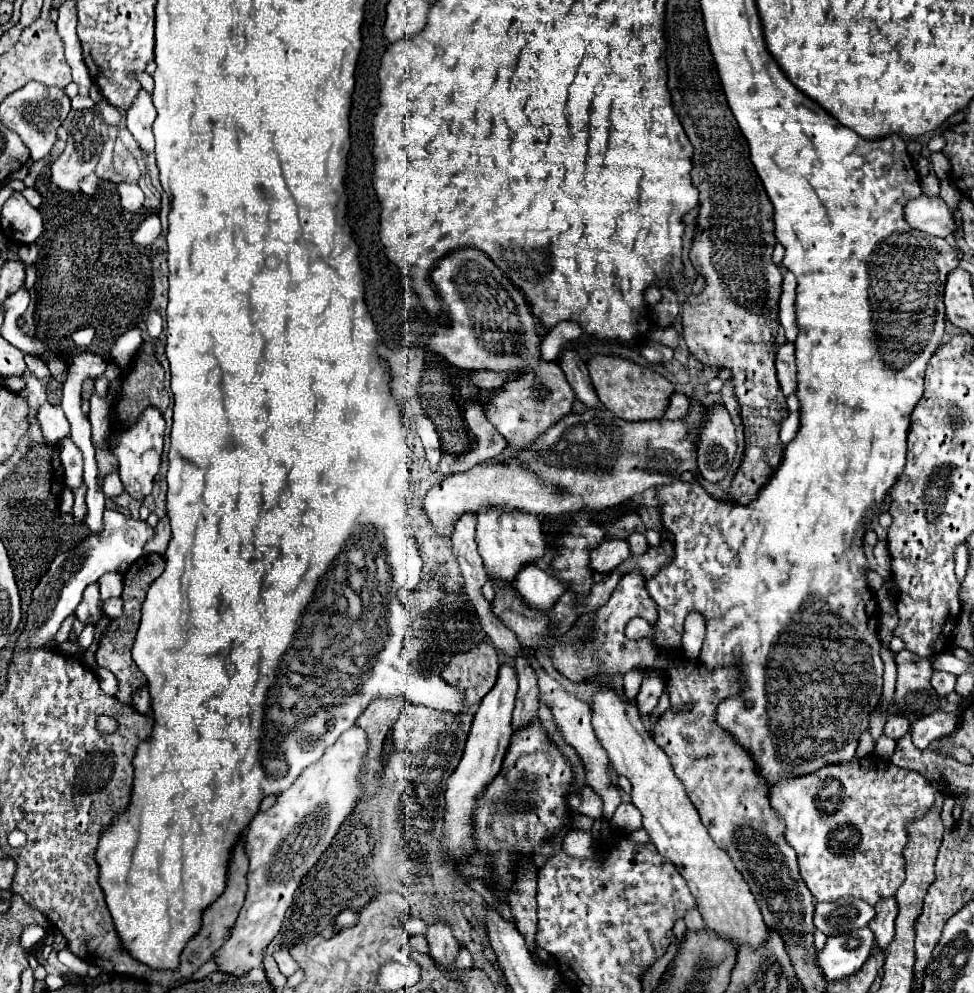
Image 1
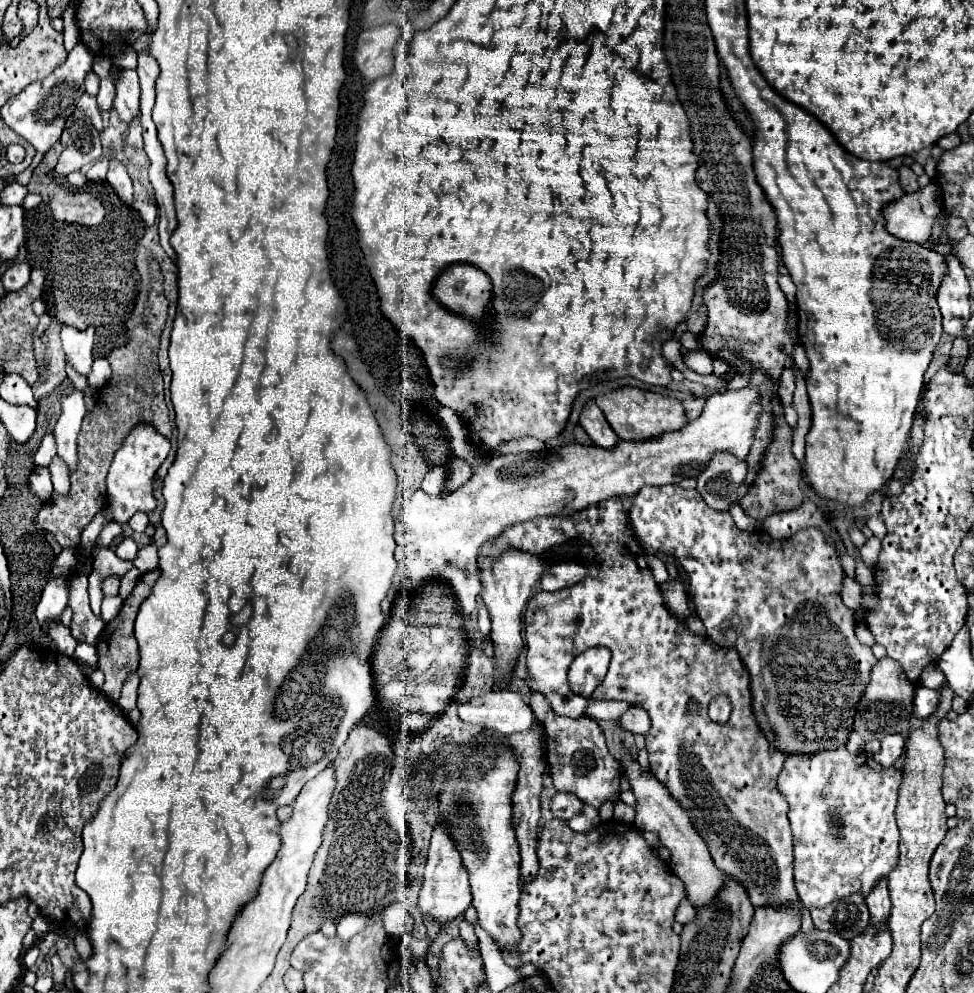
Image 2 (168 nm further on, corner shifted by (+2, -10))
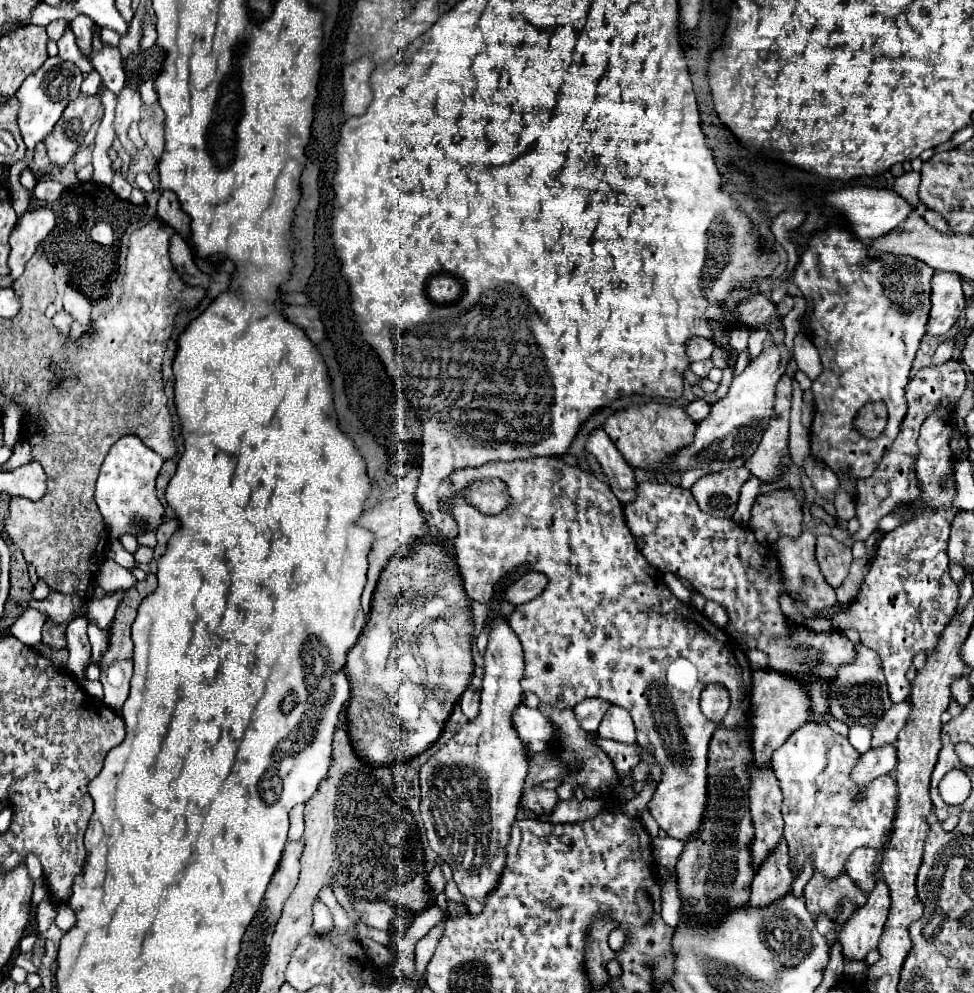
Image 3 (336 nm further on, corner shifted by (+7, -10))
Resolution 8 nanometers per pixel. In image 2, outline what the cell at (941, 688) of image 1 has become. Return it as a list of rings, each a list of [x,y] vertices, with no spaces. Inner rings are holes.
[[[917,686],[915,694],[913,694],[913,716],[915,718],[929,718],[929,714],[935,712],[939,702],[939,692],[925,688],[925,686]]]

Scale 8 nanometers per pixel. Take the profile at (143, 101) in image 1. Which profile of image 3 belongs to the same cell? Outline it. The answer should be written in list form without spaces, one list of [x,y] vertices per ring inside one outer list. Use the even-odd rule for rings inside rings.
[[[102,46],[100,54],[96,54],[92,58],[92,64],[100,72],[102,84],[108,90],[112,90],[114,94],[120,94],[120,90],[126,86],[126,74],[122,68],[122,56],[120,56],[118,48]]]

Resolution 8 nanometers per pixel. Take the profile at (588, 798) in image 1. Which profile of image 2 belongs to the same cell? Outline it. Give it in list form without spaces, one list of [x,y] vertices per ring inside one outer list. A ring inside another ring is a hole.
[[[557,792],[551,798],[551,812],[559,820],[571,820],[573,816],[577,816],[581,812],[581,806],[583,806],[583,802],[579,802],[579,798],[573,794]]]

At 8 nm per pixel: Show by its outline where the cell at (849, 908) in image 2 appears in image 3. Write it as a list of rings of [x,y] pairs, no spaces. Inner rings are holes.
[[[848,876],[834,878],[832,882],[824,882],[824,878],[810,878],[804,888],[804,900],[812,916],[824,914],[834,920],[842,912],[842,900],[850,900],[860,908],[864,906],[866,896]]]

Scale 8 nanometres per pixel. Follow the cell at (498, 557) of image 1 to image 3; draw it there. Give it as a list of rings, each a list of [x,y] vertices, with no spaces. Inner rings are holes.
[[[494,608],[490,614],[490,636],[488,648],[484,652],[484,684],[482,684],[482,702],[480,714],[476,720],[470,720],[462,726],[458,734],[454,734],[436,754],[432,754],[426,764],[420,768],[420,786],[422,786],[422,800],[420,812],[428,832],[430,848],[452,868],[454,882],[458,884],[460,892],[466,898],[474,898],[484,902],[490,892],[500,884],[504,866],[506,866],[506,846],[510,842],[510,830],[516,820],[522,786],[528,772],[528,752],[526,746],[520,742],[518,734],[512,730],[512,712],[522,700],[520,678],[524,670],[522,646],[516,638],[514,630],[504,620],[504,612]]]

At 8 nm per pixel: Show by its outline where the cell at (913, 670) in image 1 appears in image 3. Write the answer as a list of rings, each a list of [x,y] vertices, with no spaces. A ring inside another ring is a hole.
[[[862,644],[856,646],[856,652],[858,652],[856,662],[838,668],[838,672],[832,680],[832,710],[830,710],[830,714],[834,718],[846,722],[848,726],[862,724],[862,726],[872,728],[880,720],[880,716],[892,706],[892,700],[890,700],[886,680],[882,676],[880,656]]]

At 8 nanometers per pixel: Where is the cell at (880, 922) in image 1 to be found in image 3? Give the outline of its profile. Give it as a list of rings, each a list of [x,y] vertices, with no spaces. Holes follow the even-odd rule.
[[[860,848],[854,850],[852,858],[848,858],[848,876],[856,882],[856,886],[860,886],[860,890],[864,890],[864,894],[870,894],[876,886],[876,850],[868,850],[868,848]]]

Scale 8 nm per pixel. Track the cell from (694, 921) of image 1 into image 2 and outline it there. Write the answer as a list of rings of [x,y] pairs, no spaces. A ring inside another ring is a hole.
[[[685,894],[685,898],[681,900],[681,904],[679,904],[679,908],[677,908],[677,922],[679,924],[687,924],[689,920],[693,920],[695,918],[695,908],[693,908],[693,904],[689,902],[689,898],[687,898],[687,894]]]

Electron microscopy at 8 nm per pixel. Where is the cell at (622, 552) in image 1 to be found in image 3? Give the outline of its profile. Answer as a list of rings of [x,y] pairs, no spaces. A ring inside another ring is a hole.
[[[528,572],[504,592],[504,600],[512,602],[516,606],[524,604],[524,602],[540,596],[542,590],[546,588],[546,584],[548,584],[548,578],[542,572]]]

